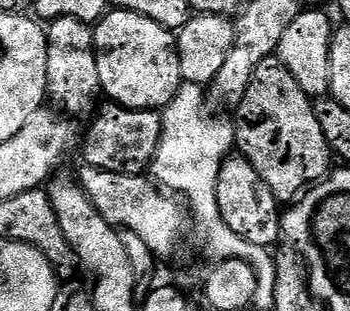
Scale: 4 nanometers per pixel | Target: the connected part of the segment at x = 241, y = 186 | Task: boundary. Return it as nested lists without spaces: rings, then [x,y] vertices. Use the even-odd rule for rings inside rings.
[[[230,155],[219,167],[219,183],[217,184],[217,202],[219,215],[223,215],[223,223],[231,227],[246,246],[254,245],[257,249],[265,249],[278,240],[282,240],[281,214],[277,197],[263,183],[259,171],[251,167],[247,158],[240,155]]]

